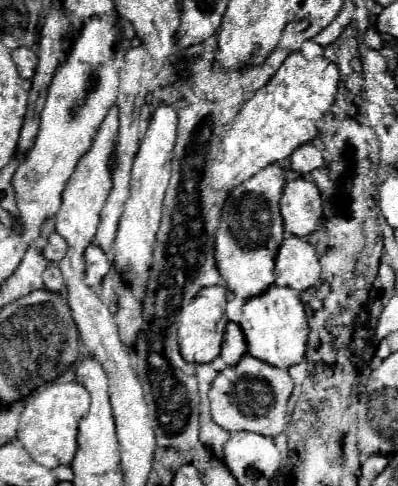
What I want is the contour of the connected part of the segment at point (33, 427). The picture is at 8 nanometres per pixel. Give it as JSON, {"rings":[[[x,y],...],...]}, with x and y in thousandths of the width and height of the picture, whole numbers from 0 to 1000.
{"rings":[[[166,780],[126,784],[60,829],[45,870],[45,903],[65,920],[70,936],[116,965],[136,965],[146,957],[176,957],[191,924],[186,907],[191,874],[201,858],[221,846],[221,837],[226,837],[221,805],[196,784],[166,784]]]}

